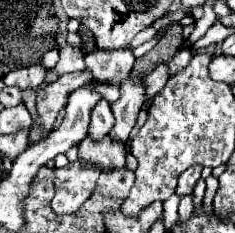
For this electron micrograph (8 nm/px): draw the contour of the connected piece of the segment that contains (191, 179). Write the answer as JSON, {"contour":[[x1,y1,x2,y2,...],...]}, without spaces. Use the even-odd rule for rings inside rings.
{"contour":[[193,166,193,168,187,168,181,176,179,176,179,184,177,184,177,190,175,194,177,196,185,196,185,194,191,194,193,192,193,186,197,184,197,180,201,178,201,166]]}

